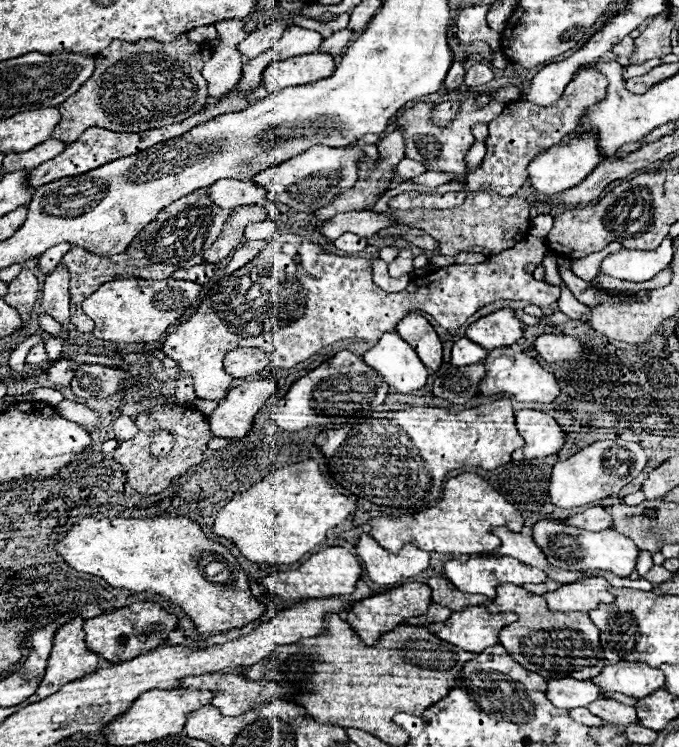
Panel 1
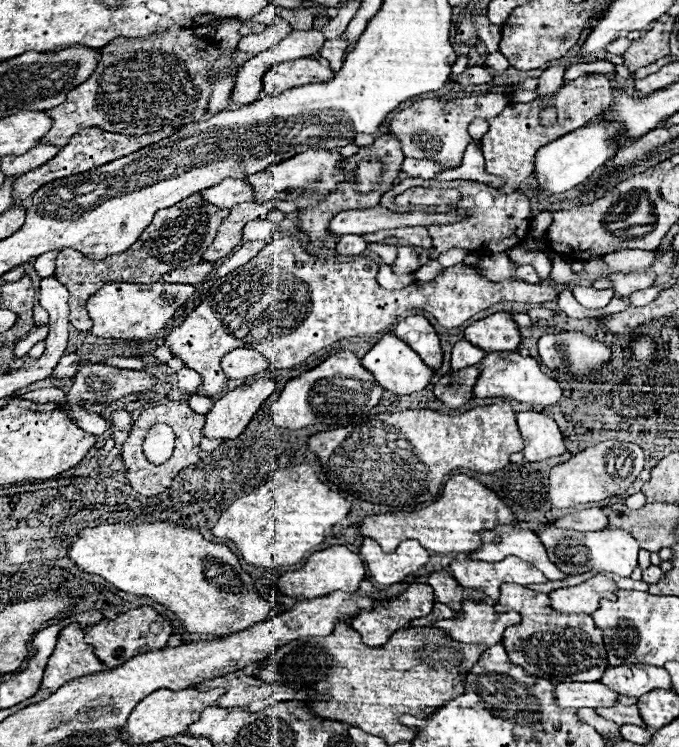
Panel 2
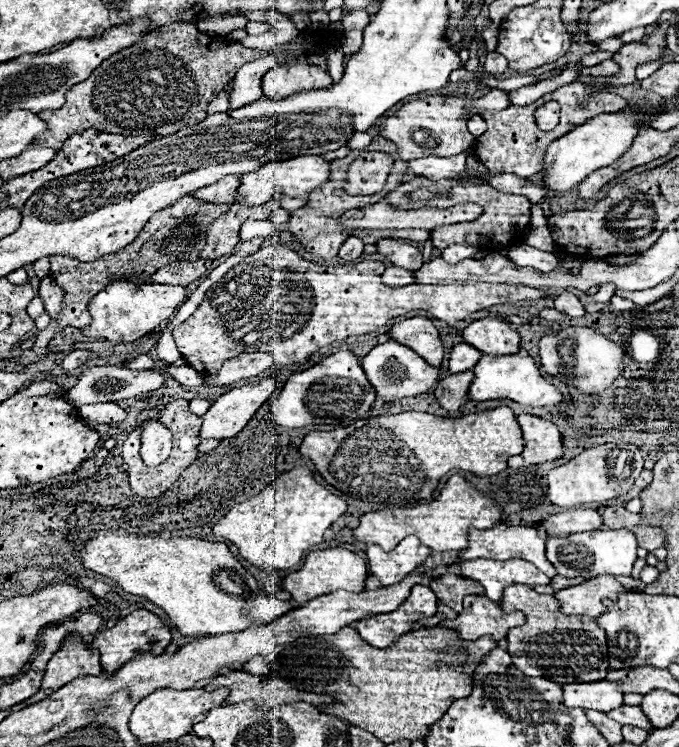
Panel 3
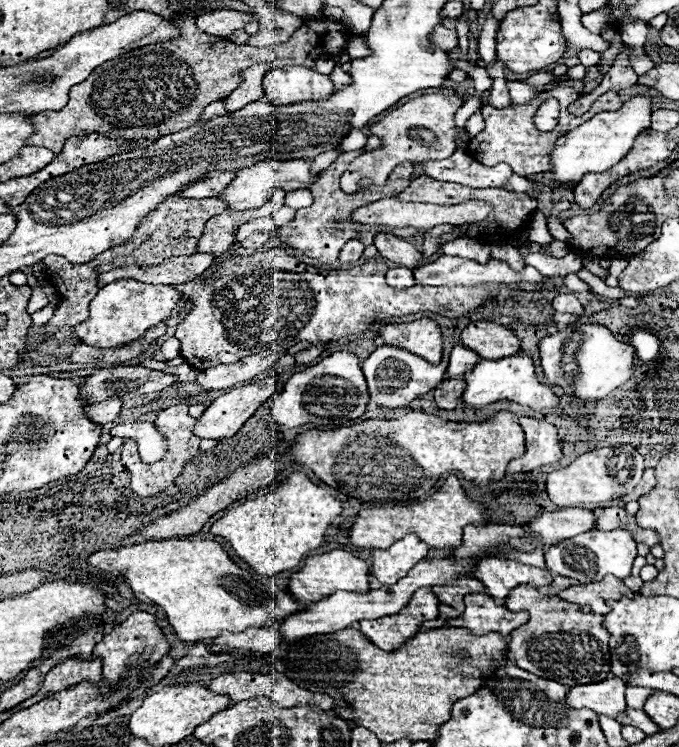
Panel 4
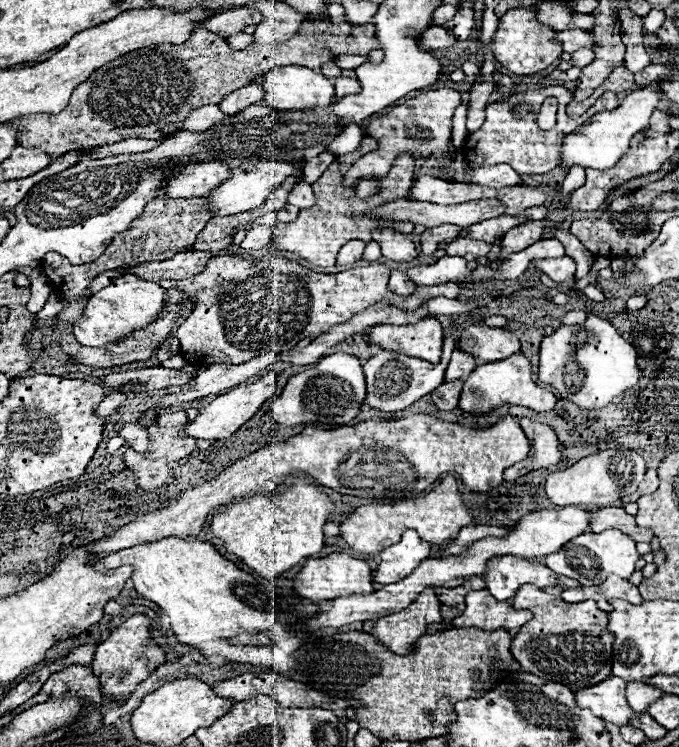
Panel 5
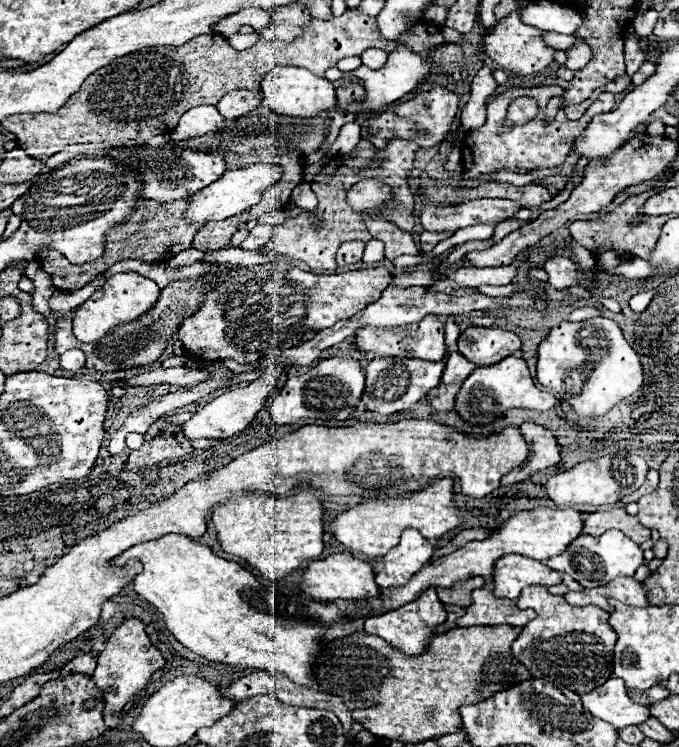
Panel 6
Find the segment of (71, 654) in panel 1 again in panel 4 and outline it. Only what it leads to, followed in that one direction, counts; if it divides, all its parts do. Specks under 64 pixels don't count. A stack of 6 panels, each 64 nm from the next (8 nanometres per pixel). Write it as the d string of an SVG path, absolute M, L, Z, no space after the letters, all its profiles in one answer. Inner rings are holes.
M70 658L70 660L64 660L62 664L58 664L56 668L52 668L46 678L44 678L44 684L40 688L40 692L28 700L24 700L20 706L28 708L40 700L44 700L46 696L50 694L56 694L60 690L66 690L70 686L76 686L80 682L100 682L102 680L102 670L100 670L100 660L78 660L78 658Z

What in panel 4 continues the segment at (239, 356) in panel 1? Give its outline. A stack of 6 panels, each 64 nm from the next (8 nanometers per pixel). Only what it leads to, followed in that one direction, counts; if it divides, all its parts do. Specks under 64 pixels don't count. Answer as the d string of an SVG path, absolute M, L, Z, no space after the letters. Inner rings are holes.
M272 350L248 356L240 362L234 364L218 364L212 366L208 370L198 372L196 384L204 390L204 392L214 392L214 390L224 390L228 386L234 384L242 384L262 372L266 372L268 368L272 368L272 364L278 360L278 354Z

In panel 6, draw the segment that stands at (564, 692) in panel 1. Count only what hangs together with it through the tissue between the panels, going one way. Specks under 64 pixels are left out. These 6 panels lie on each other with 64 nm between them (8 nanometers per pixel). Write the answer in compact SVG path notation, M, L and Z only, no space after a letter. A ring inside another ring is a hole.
M620 678L606 680L604 686L582 696L582 704L600 720L614 724L618 730L626 726L640 726L648 720L648 706L636 704L626 694Z

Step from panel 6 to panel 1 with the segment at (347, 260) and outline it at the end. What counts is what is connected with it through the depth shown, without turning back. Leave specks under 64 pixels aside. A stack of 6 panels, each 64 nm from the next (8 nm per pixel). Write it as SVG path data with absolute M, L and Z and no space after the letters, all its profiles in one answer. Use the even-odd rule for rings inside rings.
M342 234L334 246L346 254L354 254L354 252L362 252L366 246L368 246L368 240L366 238L360 238L356 234Z

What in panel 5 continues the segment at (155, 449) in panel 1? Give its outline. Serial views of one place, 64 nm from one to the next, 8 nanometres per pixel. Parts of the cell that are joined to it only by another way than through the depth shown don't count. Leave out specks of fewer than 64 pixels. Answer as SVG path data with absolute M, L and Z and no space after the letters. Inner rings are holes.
M126 424L126 426L120 430L120 436L126 438L126 444L128 444L132 450L136 450L136 452L148 452L148 446L150 446L148 430L138 428L136 424Z

